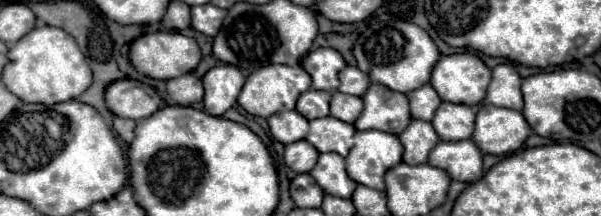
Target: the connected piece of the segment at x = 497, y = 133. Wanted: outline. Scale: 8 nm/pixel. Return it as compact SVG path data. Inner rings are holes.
M485 104L477 112L473 142L485 154L511 154L523 146L531 128L521 112Z

